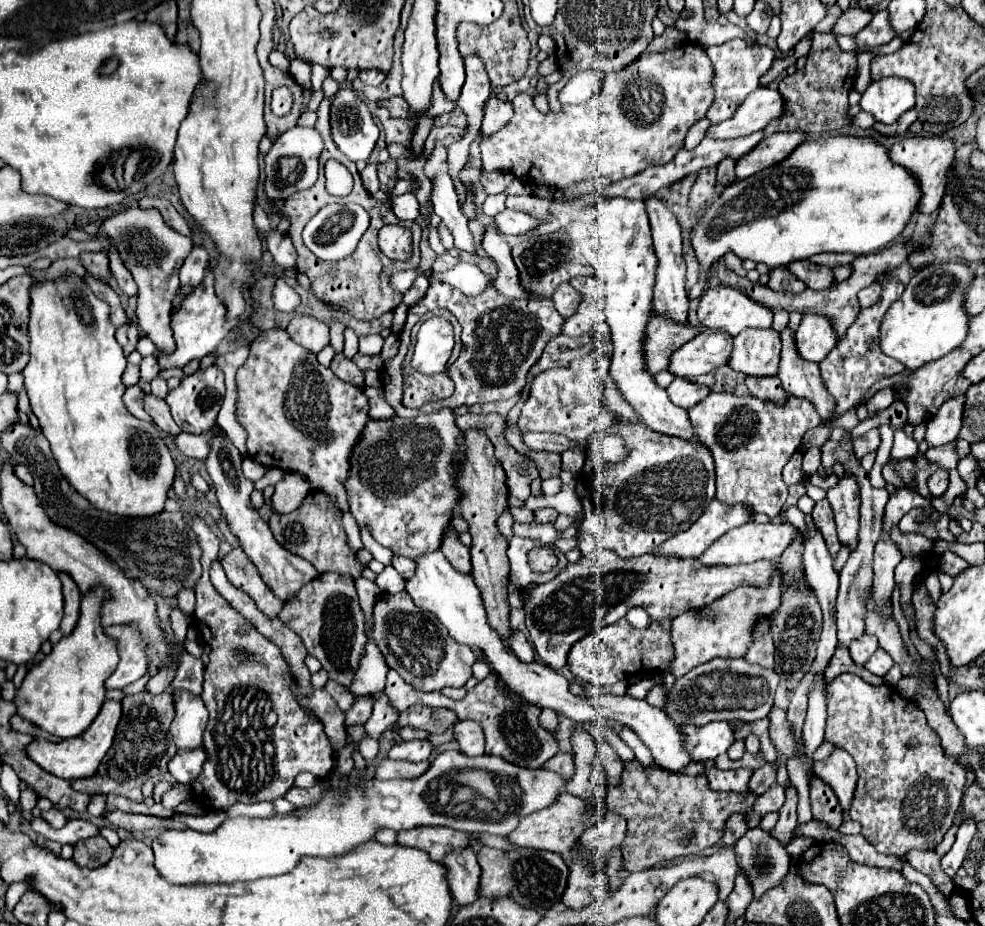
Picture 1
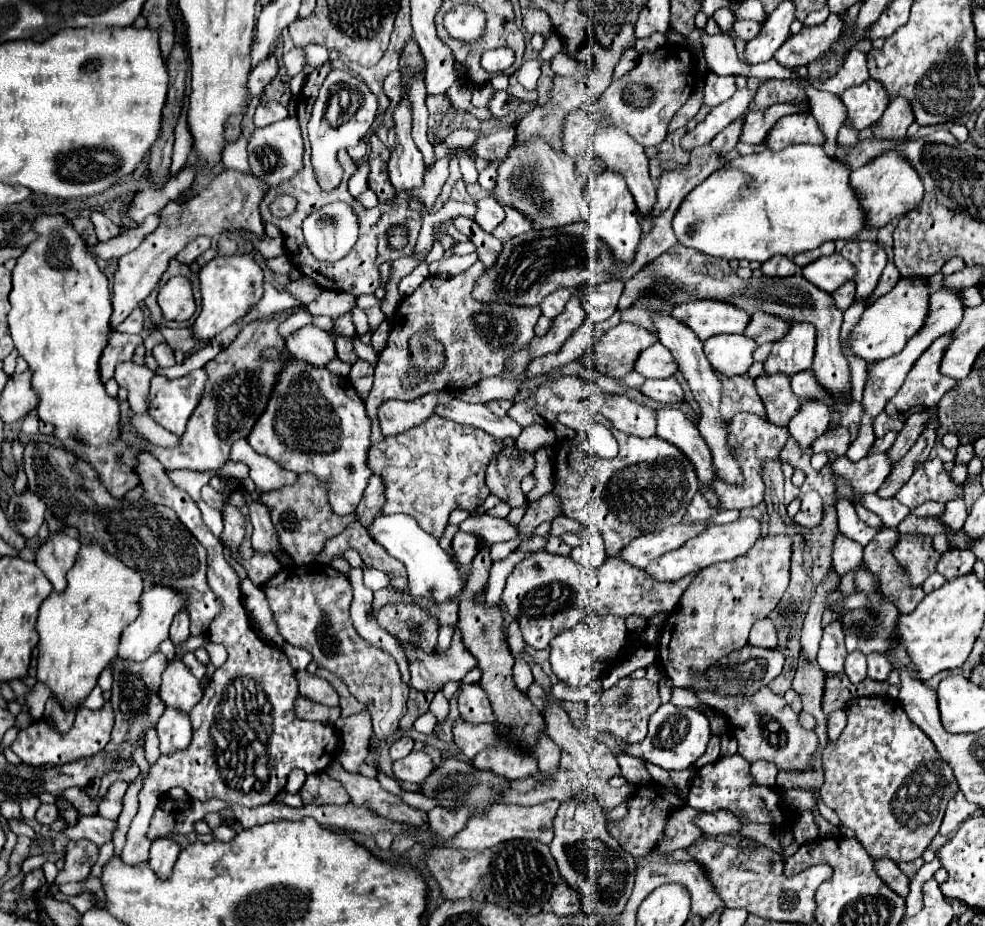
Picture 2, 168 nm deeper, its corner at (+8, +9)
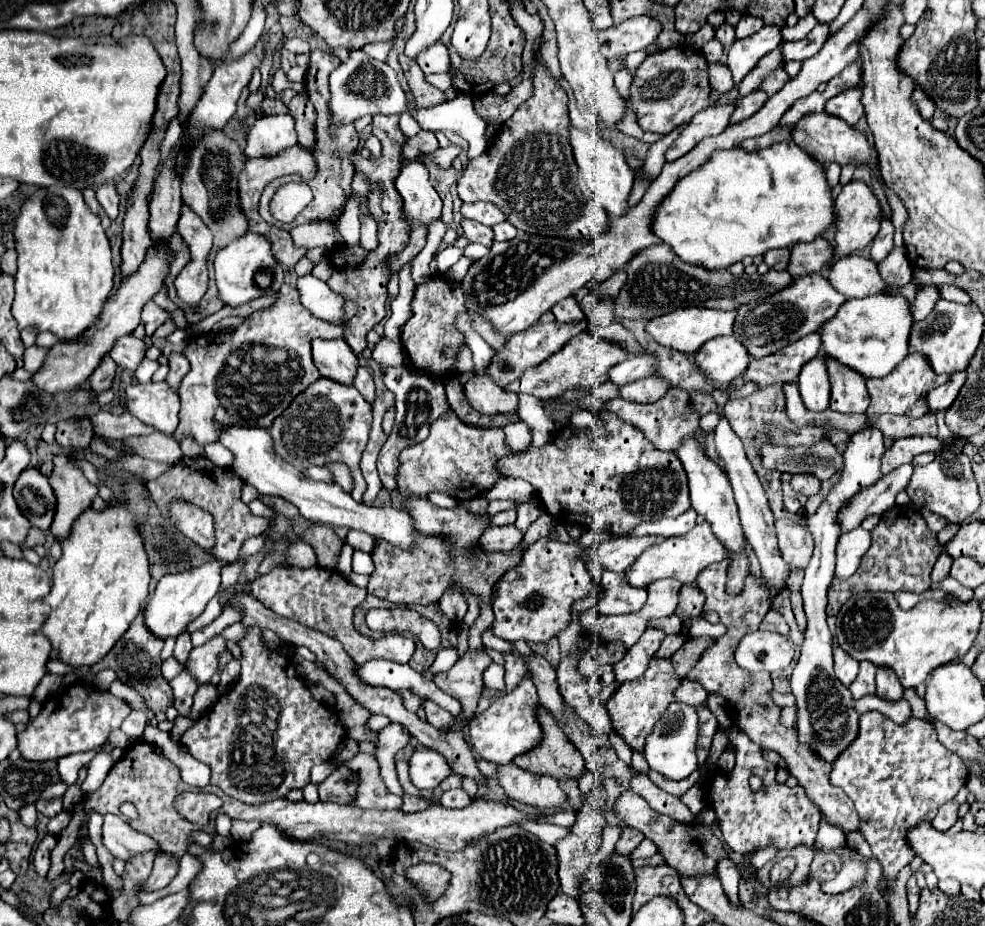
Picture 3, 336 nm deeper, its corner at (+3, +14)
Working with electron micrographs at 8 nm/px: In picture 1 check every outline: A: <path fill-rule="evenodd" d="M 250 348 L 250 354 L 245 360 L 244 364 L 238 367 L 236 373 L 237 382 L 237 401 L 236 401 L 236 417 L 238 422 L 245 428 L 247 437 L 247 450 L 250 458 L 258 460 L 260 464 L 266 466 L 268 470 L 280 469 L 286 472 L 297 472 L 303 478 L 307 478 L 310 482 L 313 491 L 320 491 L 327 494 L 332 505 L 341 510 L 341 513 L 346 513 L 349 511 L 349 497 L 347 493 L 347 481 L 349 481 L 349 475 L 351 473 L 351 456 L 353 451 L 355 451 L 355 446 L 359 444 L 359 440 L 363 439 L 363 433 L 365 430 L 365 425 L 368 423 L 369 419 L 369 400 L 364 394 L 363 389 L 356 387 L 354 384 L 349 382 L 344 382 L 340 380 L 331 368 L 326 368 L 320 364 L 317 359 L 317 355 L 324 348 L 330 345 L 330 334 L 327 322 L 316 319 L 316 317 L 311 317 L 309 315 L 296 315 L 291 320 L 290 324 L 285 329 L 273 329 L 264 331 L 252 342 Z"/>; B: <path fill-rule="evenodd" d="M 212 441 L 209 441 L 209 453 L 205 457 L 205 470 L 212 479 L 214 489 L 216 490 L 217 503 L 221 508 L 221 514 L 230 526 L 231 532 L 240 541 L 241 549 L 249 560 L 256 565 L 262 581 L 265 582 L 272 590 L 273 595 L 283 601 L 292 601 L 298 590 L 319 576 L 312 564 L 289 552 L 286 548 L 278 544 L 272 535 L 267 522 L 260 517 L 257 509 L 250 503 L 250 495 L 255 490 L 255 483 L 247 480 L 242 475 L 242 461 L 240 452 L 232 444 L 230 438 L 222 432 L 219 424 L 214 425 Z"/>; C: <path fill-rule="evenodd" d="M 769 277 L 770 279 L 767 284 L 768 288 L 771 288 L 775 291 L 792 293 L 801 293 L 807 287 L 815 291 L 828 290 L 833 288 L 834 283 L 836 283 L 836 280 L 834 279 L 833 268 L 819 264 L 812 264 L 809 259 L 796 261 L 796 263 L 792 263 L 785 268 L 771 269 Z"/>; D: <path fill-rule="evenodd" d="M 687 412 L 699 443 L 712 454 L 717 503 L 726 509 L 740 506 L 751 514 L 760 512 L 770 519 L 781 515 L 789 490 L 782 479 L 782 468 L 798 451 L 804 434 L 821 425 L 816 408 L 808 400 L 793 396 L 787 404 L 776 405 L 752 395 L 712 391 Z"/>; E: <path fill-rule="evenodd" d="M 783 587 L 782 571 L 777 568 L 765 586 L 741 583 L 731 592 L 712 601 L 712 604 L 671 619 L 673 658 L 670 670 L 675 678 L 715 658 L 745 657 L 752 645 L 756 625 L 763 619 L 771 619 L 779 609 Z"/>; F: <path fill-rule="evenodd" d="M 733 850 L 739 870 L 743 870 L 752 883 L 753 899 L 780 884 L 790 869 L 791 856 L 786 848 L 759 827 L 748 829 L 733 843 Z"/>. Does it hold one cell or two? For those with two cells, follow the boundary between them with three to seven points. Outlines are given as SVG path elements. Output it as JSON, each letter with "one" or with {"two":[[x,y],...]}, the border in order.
{"A":{"two":[[285,328],[285,331],[294,342],[316,355]]},"B":"one","C":{"two":[[787,267],[797,277],[807,286]]},"D":"one","E":"one","F":"one"}

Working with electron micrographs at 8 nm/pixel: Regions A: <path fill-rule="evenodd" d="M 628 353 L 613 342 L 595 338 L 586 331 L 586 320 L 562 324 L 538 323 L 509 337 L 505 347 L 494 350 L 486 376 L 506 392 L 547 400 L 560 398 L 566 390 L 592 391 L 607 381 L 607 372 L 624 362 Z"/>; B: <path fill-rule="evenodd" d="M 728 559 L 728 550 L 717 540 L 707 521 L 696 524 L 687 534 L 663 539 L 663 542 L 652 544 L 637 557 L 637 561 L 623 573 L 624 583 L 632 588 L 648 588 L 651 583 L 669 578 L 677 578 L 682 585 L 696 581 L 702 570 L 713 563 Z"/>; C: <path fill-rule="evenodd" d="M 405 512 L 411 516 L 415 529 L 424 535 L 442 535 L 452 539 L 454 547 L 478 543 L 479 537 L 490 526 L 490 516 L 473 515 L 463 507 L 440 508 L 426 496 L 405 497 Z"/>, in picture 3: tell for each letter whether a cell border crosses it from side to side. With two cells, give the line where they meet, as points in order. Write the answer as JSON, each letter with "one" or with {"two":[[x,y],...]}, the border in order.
{"A":{"two":[[585,330],[579,331],[556,352],[538,364],[528,367],[504,389]]},"B":"one","C":"one"}

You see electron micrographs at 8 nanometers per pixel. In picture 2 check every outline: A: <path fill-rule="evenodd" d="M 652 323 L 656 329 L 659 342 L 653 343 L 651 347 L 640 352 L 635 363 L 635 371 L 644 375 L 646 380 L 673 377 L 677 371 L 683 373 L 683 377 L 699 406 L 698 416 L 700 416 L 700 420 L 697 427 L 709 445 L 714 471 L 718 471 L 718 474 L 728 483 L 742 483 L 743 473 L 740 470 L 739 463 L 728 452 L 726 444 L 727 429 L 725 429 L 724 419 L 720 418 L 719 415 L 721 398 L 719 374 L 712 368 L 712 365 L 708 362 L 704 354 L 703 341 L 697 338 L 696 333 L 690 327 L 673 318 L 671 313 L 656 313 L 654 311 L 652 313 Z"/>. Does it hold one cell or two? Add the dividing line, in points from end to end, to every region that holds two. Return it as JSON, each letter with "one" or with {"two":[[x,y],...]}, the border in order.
{"A":{"two":[[658,342],[661,342],[671,352],[679,370]]}}

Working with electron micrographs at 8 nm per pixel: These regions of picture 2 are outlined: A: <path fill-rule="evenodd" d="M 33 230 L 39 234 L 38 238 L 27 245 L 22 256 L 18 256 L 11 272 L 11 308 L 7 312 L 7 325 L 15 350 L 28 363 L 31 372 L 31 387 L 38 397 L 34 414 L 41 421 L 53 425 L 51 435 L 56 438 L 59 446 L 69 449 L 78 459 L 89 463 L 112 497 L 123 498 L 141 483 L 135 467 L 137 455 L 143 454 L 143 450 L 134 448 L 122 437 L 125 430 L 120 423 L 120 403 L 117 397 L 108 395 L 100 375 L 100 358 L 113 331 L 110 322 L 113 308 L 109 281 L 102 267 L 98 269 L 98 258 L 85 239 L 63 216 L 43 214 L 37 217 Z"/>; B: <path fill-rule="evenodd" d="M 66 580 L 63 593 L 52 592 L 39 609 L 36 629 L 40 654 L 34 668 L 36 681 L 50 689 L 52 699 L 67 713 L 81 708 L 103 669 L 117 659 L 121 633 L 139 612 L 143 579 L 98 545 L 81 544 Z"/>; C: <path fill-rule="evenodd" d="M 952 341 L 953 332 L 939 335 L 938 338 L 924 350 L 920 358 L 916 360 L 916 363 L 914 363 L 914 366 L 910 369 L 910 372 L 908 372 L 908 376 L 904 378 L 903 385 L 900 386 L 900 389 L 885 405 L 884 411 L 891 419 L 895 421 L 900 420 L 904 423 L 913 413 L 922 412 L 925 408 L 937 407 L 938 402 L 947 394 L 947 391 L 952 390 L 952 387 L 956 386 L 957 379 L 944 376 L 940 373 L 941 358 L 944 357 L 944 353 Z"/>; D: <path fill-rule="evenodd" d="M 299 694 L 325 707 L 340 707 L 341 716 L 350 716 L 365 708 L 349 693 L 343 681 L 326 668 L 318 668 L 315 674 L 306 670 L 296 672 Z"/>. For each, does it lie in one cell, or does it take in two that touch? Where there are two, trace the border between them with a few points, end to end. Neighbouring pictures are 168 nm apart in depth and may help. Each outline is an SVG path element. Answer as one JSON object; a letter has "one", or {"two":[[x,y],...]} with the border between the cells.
{"A":"one","B":"one","C":"one","D":{"two":[[315,674],[322,676],[329,683],[338,696],[339,705]]}}

